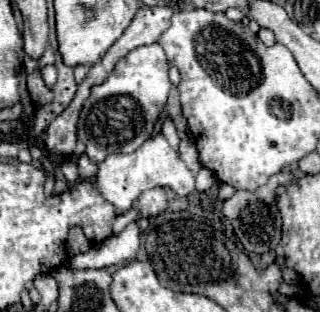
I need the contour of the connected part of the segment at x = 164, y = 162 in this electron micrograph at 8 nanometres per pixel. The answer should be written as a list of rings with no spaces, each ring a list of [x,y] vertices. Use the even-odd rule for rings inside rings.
[[[157,134],[149,140],[145,140],[145,144],[131,154],[107,156],[103,162],[97,164],[97,168],[99,170],[97,170],[95,186],[101,192],[101,196],[105,196],[105,200],[115,206],[117,214],[127,212],[145,190],[151,190],[157,186],[171,188],[177,196],[189,196],[195,190],[193,172],[185,166],[185,162],[179,158],[179,154],[169,146],[169,142],[165,140],[163,134]]]

